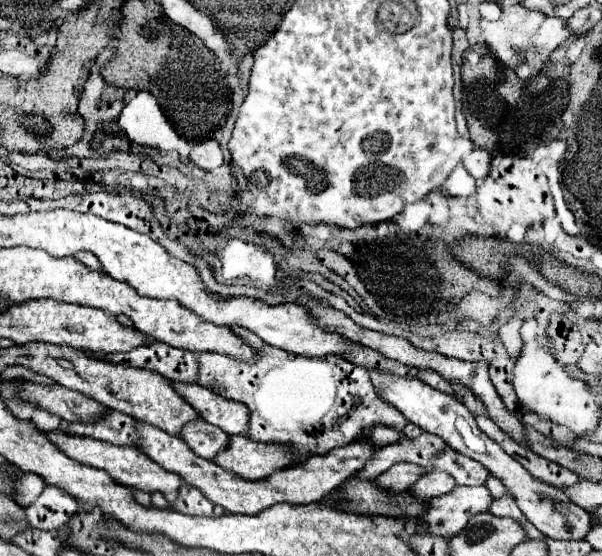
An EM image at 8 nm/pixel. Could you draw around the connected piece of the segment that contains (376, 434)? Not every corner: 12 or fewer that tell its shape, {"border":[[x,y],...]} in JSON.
{"border":[[384,425],[364,431],[372,443],[380,447],[396,443],[400,439],[394,429]]}

